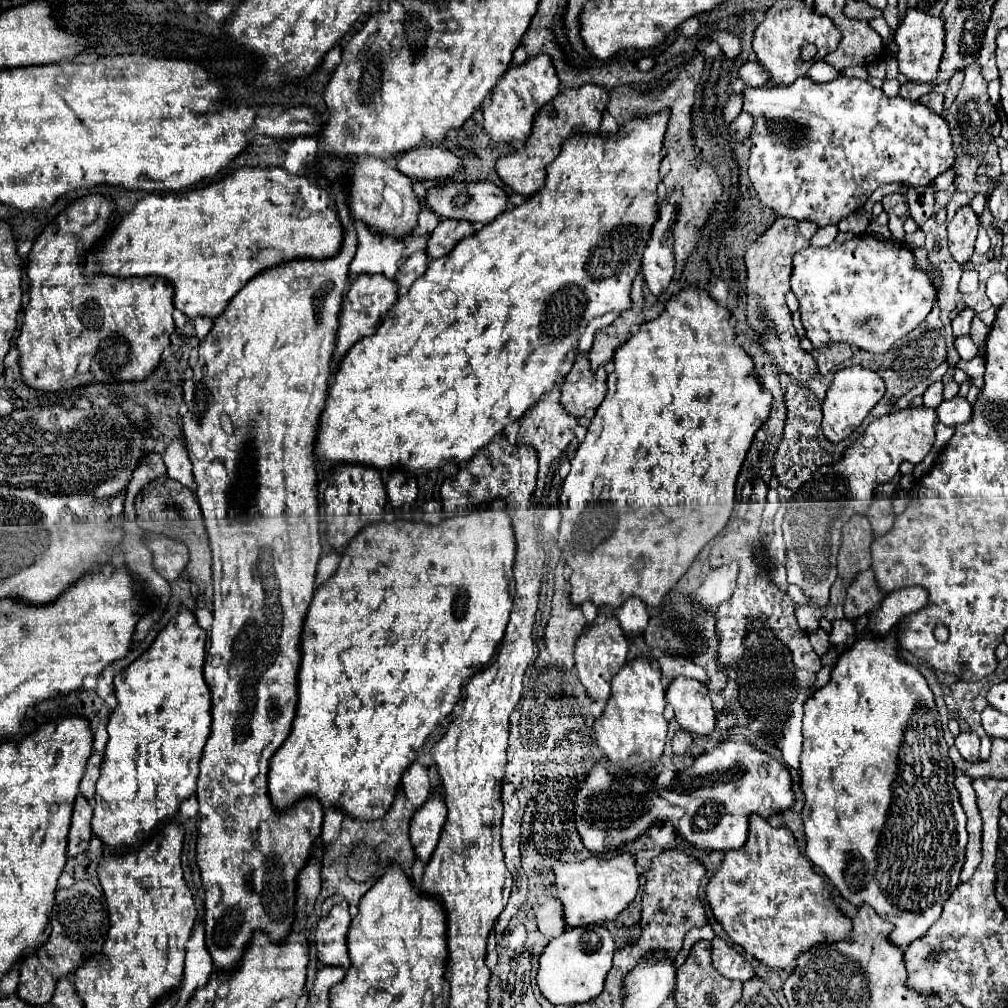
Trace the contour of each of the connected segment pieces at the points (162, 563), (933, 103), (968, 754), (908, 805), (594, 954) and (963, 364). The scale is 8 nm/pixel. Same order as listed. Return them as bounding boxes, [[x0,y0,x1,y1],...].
[[144,534,188,582],[918,92,944,116],[954,732,980,762],[800,626,968,948],[536,926,614,1004],[956,356,985,379]]

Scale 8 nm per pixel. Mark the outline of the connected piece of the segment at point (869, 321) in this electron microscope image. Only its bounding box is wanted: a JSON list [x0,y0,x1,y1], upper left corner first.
[792,234,936,354]

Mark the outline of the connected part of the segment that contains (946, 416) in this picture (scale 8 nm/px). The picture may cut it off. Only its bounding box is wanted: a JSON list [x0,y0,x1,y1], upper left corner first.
[936,398,972,428]

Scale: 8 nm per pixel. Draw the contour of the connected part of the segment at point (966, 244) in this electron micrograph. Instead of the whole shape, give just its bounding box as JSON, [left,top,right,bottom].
[948,206,978,264]

